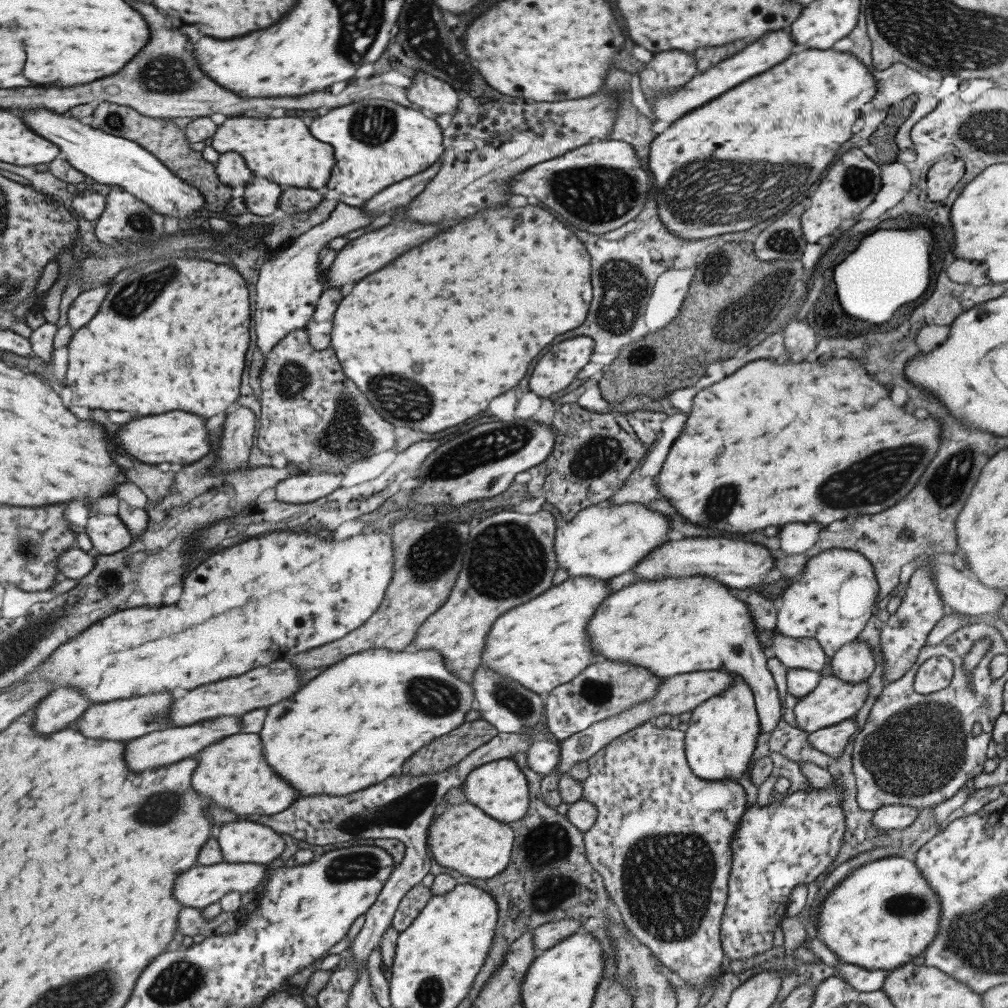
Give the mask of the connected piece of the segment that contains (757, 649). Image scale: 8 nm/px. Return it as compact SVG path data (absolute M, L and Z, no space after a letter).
M659 578L656 580L637 581L622 587L605 602L599 603L599 610L589 617L586 624L588 645L595 658L601 656L609 661L627 663L643 667L659 677L667 677L705 670L723 670L737 674L749 686L754 697L754 704L759 720L759 731L769 733L775 729L780 718L780 703L771 674L766 667L769 656L766 647L756 638L754 622L747 612L746 603L739 601L729 593L729 588L712 580L701 578Z

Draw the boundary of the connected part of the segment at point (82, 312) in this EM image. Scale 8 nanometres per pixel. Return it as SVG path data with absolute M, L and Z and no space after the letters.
M99 284L81 291L71 302L67 312L67 324L72 330L86 325L95 314L109 290L109 284Z

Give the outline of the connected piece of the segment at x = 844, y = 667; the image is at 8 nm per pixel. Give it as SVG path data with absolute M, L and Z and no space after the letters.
M848 642L841 646L838 651L835 651L833 656L830 656L829 666L831 667L831 673L833 677L843 681L843 683L859 683L865 681L869 674L875 670L875 664L880 661L875 661L874 654L870 649L870 646L866 642Z

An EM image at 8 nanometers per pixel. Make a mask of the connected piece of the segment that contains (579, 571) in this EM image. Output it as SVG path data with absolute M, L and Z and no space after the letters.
M625 502L615 505L591 505L582 508L568 521L557 524L554 532L554 553L558 568L562 568L569 577L593 577L607 580L621 572L632 569L646 557L654 548L668 540L666 536L670 529L665 514L643 506L641 502Z

